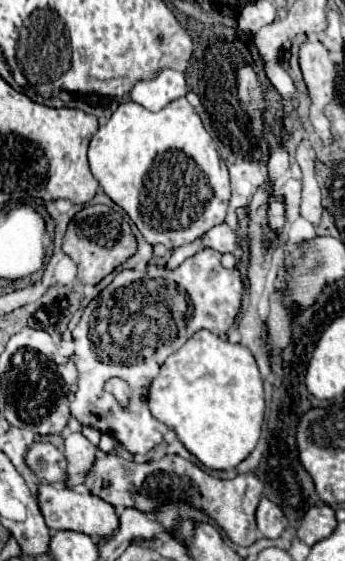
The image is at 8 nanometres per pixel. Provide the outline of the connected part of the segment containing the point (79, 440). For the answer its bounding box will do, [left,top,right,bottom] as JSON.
[64,432,98,484]

